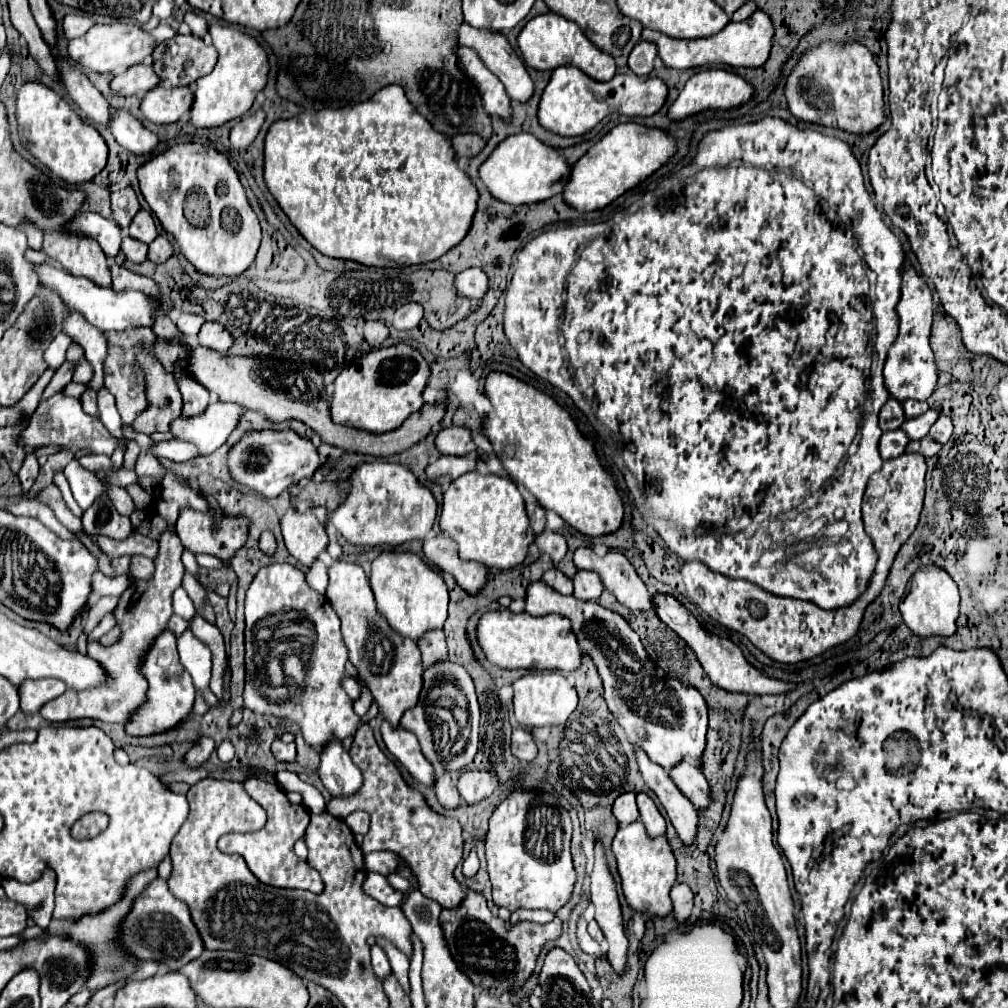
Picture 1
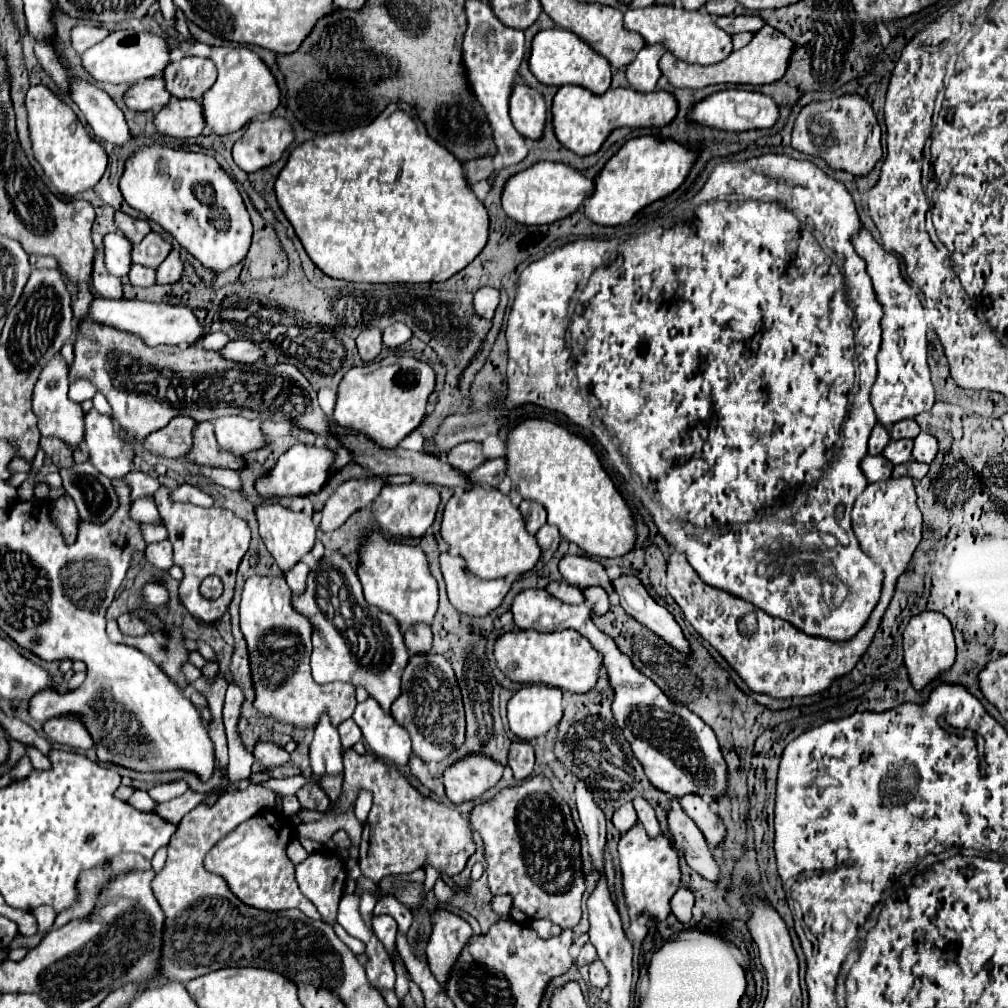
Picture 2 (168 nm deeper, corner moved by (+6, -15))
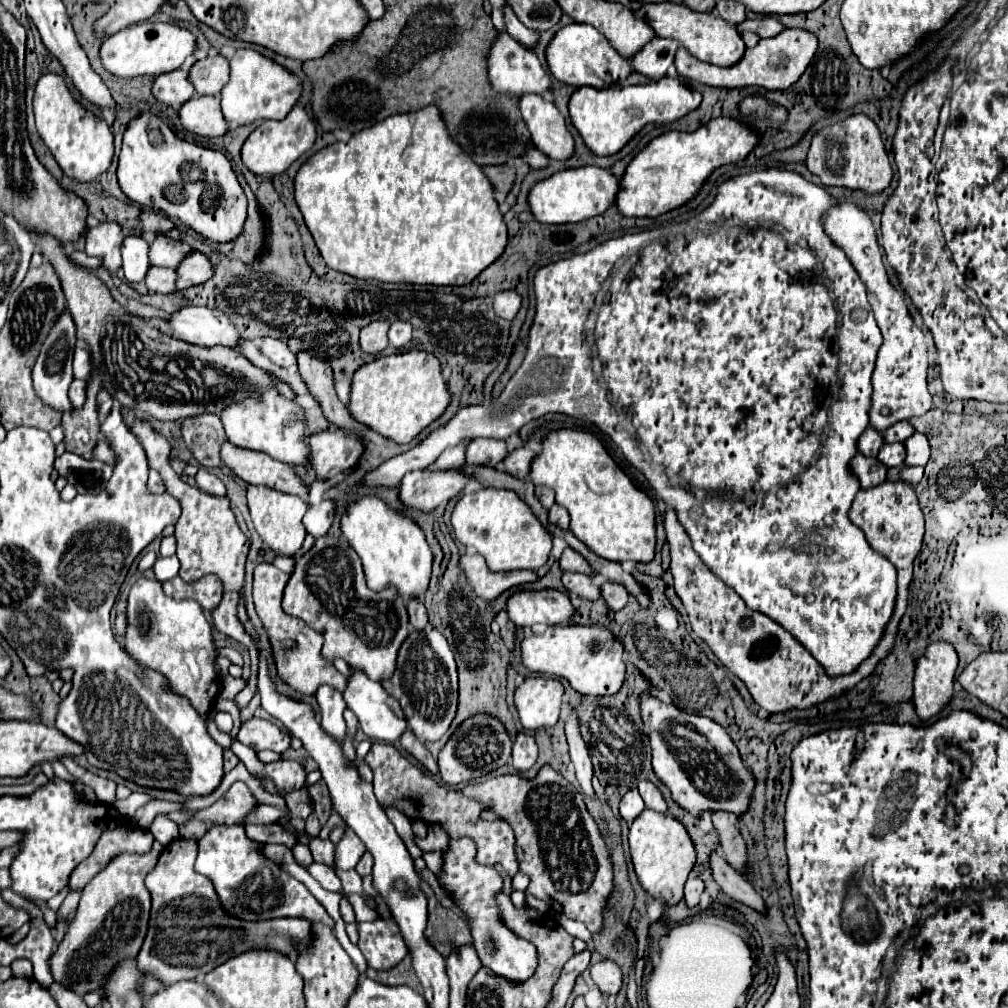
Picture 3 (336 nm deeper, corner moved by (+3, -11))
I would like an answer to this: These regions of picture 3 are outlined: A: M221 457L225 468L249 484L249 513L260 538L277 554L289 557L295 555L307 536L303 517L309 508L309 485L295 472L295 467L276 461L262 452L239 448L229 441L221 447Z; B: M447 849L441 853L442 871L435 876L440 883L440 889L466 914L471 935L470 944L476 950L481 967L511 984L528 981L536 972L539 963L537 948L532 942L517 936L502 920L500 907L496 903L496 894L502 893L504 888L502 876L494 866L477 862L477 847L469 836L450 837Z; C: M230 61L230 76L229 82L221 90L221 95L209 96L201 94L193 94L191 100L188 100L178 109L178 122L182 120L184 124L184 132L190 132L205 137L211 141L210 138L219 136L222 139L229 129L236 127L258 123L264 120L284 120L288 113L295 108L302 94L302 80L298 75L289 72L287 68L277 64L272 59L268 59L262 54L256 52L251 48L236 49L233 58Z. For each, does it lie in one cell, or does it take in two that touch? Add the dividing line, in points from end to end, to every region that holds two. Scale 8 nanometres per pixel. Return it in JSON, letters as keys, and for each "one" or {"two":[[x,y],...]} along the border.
{"A":{"two":[[249,485],[267,485],[285,493],[298,495],[307,503]]},"B":"one","C":{"two":[[221,95],[220,108],[229,128]]}}

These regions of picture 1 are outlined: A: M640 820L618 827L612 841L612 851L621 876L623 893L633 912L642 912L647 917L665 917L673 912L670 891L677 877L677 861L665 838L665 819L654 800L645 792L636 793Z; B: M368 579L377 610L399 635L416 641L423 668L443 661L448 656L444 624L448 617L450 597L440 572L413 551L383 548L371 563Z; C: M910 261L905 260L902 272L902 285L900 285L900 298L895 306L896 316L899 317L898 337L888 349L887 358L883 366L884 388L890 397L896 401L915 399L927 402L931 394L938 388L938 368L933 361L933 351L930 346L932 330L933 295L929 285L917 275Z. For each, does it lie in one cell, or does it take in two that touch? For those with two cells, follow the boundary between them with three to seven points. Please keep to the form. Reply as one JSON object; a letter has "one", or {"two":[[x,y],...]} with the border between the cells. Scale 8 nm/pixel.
{"A":{"two":[[641,820],[646,831],[651,836],[664,835]]},"B":{"two":[[443,628],[437,627],[428,630],[417,641]]},"C":"one"}

